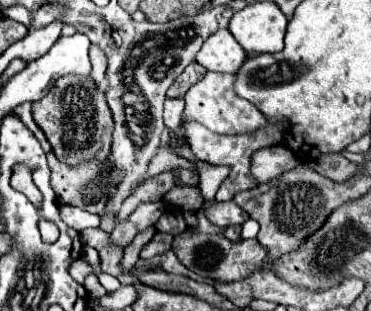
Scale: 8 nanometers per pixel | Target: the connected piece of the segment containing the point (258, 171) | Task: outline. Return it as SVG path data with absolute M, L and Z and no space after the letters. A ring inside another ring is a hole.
M272 146L272 148L258 150L252 156L250 174L252 174L252 178L256 178L256 182L268 182L268 180L278 178L280 174L296 168L298 164L300 162L292 150L288 150L286 146Z

